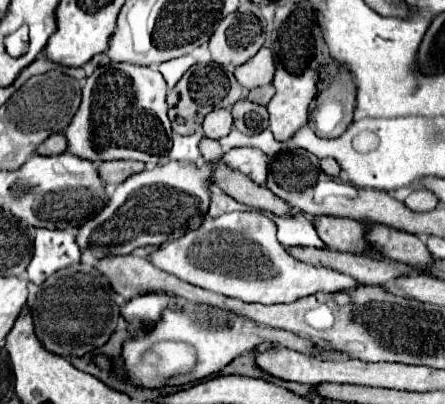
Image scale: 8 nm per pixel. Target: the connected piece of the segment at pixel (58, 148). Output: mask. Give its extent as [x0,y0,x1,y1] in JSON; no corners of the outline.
[38,133,66,155]

